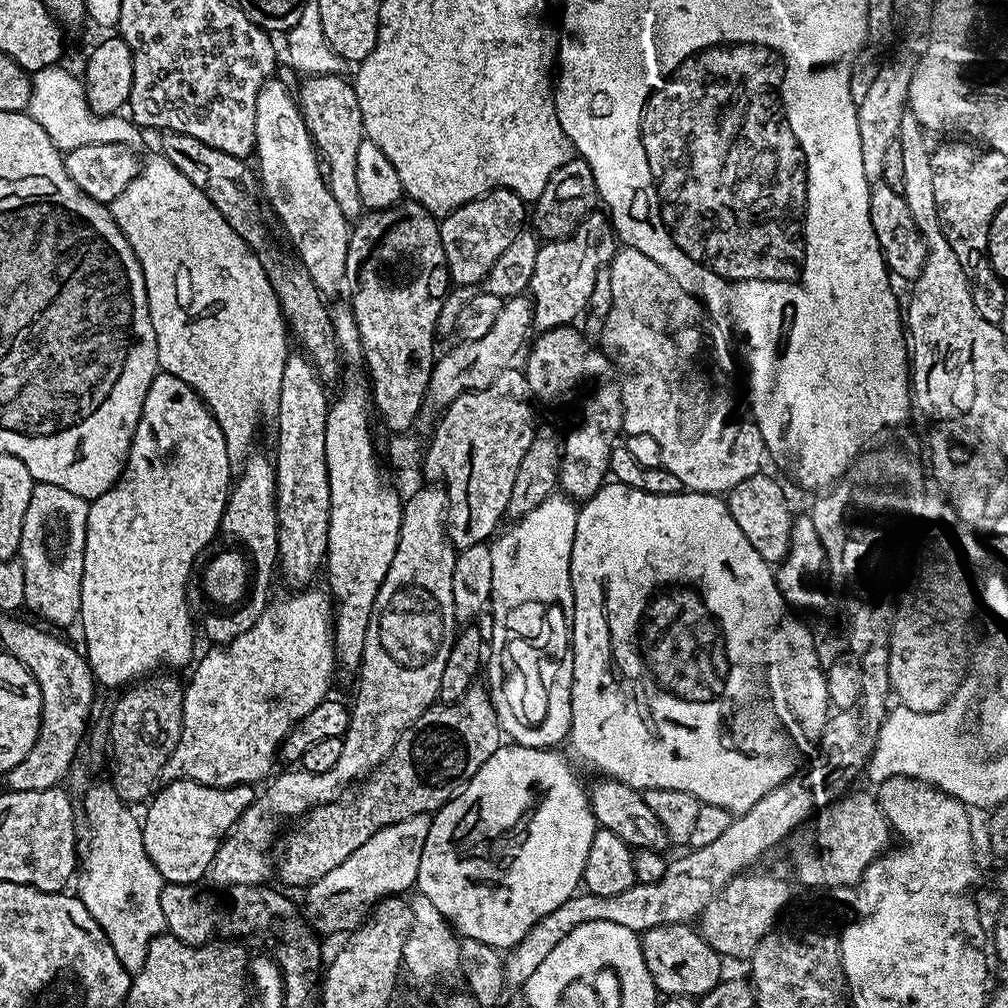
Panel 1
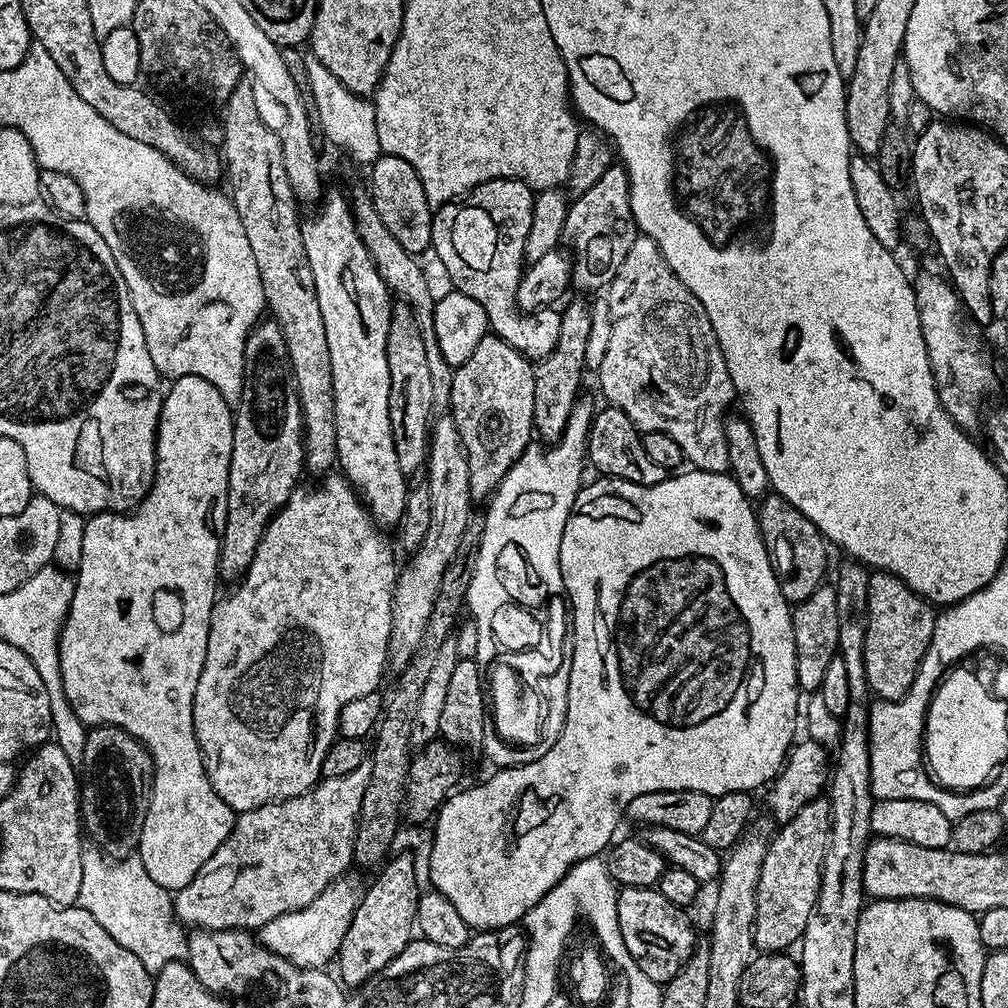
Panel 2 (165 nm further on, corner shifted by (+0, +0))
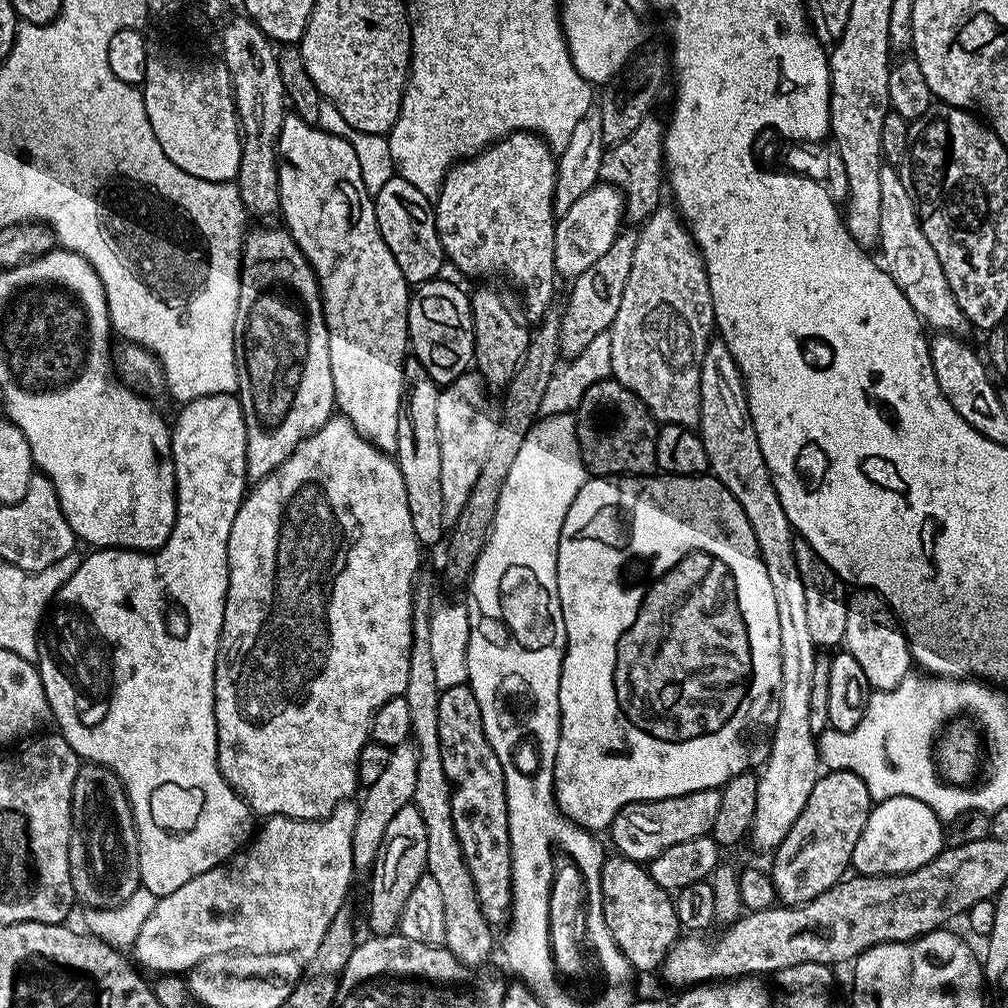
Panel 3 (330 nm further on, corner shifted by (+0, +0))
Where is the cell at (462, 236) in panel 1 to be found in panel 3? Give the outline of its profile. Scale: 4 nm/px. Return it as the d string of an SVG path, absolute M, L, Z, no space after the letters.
M511 132L477 156L470 156L452 165L444 179L440 197L434 201L440 245L450 264L461 268L468 276L509 272L520 283L524 291L524 304L535 318L543 317L549 311L548 303L558 283L554 266L554 234L558 213L552 205L557 159L557 153L536 133Z

